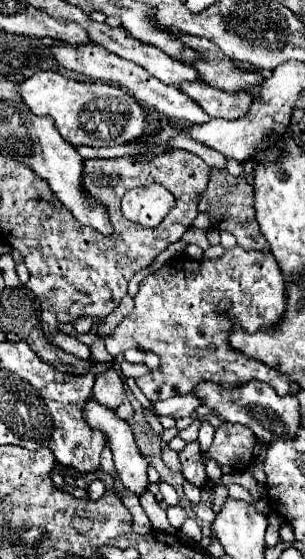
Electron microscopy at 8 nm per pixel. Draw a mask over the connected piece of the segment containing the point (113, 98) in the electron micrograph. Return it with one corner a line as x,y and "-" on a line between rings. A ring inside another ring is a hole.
37,71
33,77
19,85
23,103
35,115
49,115
55,121
61,137
73,147
111,147
123,145
137,137
143,137
147,127
147,113
131,97
127,89
107,83
81,83
67,79
55,71

